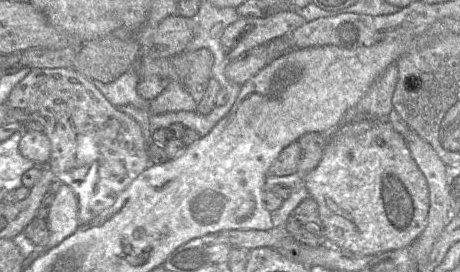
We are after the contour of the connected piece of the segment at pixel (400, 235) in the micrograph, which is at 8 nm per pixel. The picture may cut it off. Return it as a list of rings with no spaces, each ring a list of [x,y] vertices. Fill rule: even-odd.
[[[364,117],[342,123],[328,138],[318,165],[303,178],[309,196],[318,204],[319,218],[324,227],[327,242],[331,246],[337,246],[359,255],[376,255],[411,245],[421,235],[427,225],[429,192],[426,179],[414,161],[405,138],[386,119]]]

